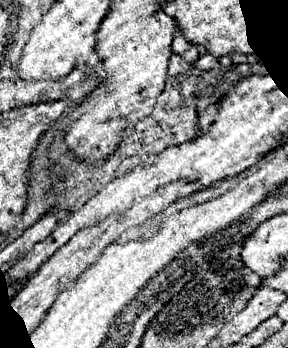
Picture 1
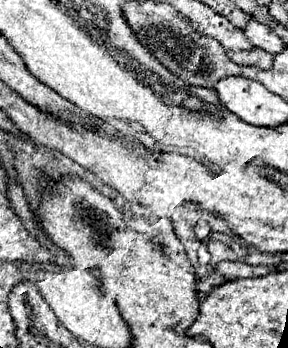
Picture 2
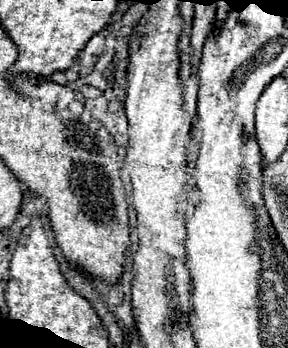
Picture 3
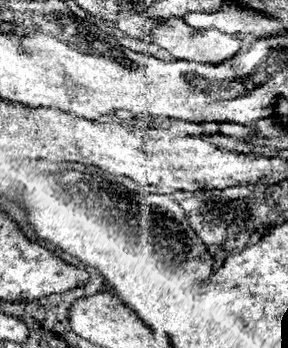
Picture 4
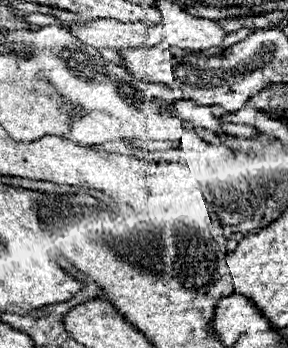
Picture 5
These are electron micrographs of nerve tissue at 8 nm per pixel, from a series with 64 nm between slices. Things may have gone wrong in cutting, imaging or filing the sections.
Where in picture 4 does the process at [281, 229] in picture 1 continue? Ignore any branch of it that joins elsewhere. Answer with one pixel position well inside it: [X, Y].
[211, 47]

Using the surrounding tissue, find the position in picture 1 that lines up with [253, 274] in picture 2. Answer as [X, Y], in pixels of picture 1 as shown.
[229, 56]

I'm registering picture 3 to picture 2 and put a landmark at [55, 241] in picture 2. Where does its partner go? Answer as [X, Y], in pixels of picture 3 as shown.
[55, 212]

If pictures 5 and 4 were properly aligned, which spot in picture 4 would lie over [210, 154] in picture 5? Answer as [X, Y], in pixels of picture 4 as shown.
[216, 163]

